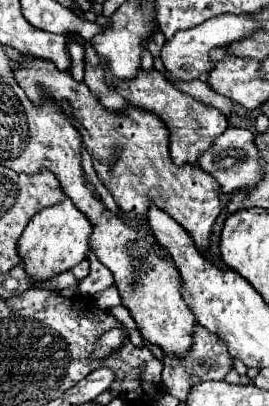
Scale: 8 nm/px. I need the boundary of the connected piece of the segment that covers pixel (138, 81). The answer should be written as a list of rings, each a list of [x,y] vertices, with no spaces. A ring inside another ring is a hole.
[[[156,69],[146,71],[146,73],[138,71],[138,75],[134,79],[110,79],[110,85],[116,87],[116,91],[128,91],[130,105],[140,107],[140,109],[148,109],[148,111],[160,115],[160,119],[170,129],[170,155],[176,165],[196,163],[198,155],[202,151],[206,151],[212,145],[212,141],[228,129],[228,121],[226,121],[224,113],[220,113],[218,109],[204,105],[204,103],[192,99],[190,95],[178,91],[174,87],[174,83],[168,81]]]

